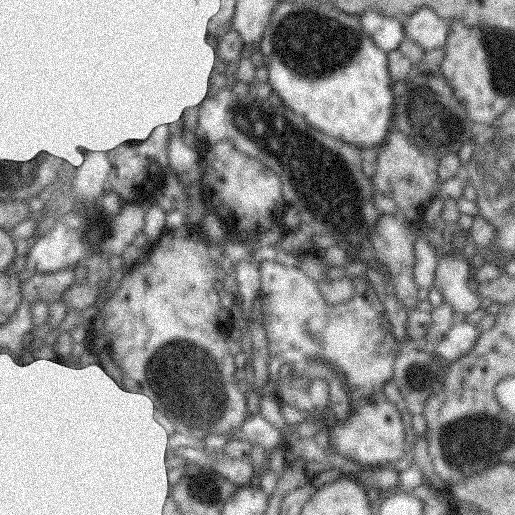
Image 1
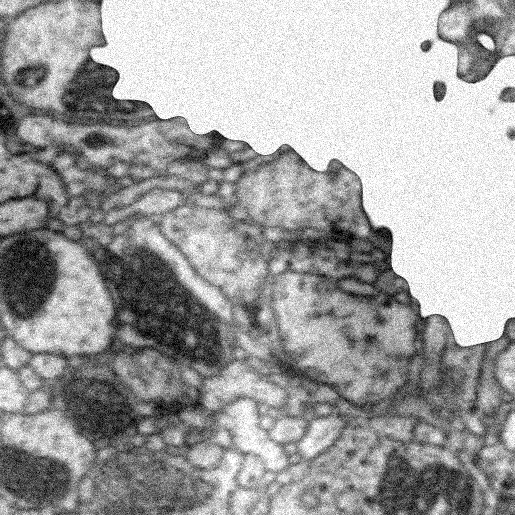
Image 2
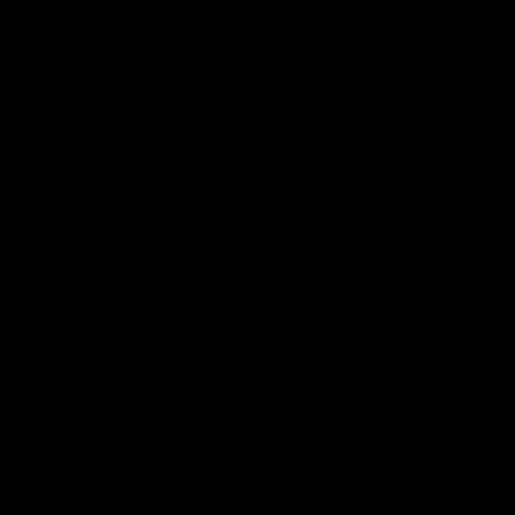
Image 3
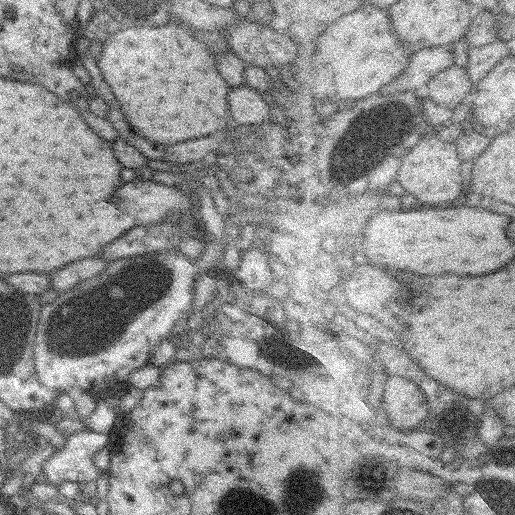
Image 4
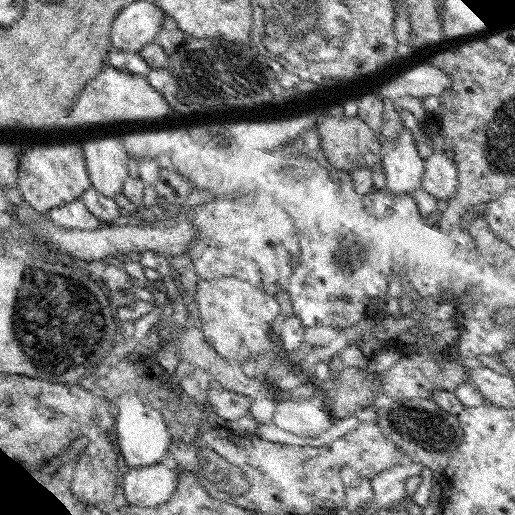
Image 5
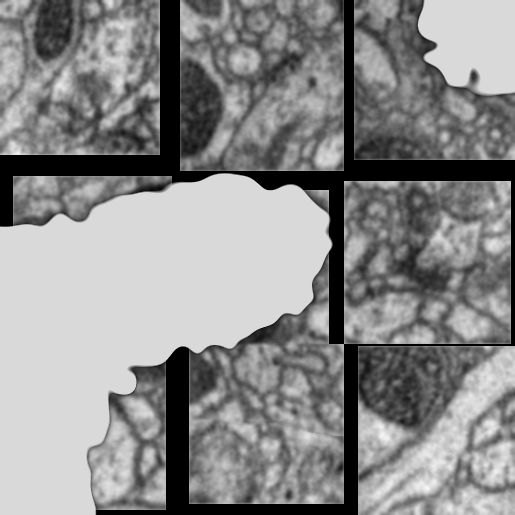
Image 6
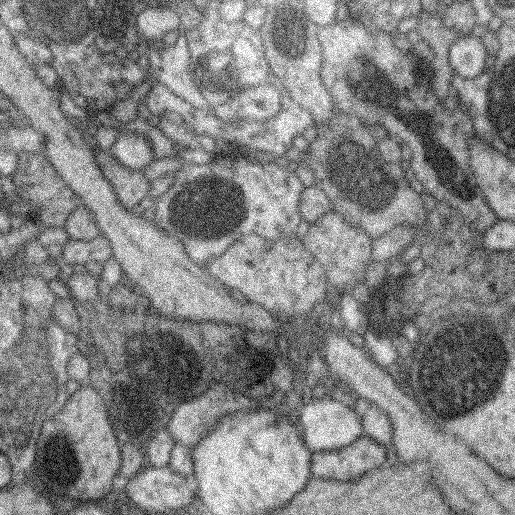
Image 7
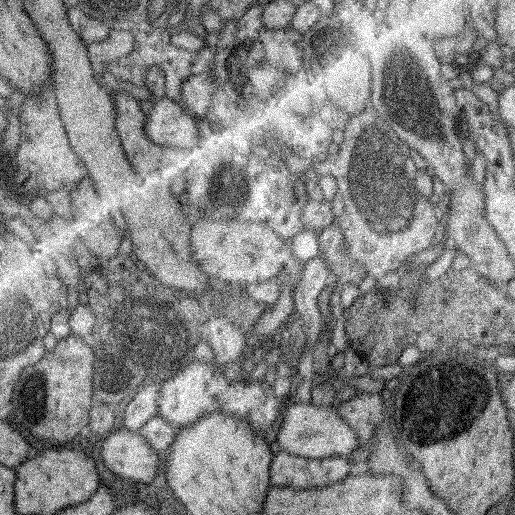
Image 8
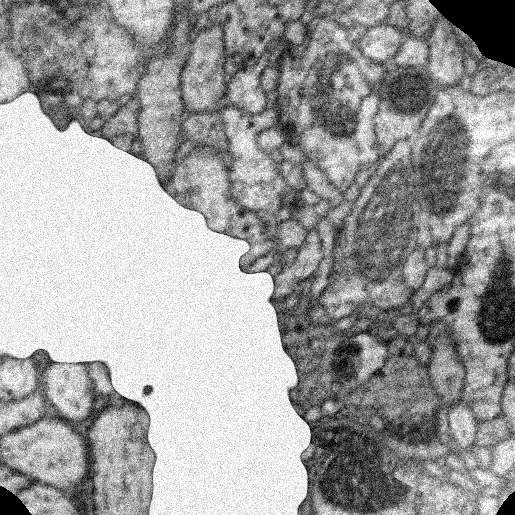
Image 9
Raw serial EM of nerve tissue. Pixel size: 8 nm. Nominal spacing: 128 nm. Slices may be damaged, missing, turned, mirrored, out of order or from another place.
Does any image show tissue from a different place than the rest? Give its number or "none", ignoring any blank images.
4

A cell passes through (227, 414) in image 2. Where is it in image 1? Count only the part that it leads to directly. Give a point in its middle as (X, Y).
(451, 277)

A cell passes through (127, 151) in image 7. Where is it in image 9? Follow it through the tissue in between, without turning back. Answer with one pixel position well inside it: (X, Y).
(244, 92)

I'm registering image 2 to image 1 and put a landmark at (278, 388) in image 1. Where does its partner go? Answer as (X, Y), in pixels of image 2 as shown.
(398, 300)

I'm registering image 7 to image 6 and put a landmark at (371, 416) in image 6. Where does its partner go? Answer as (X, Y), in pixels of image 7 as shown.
(485, 417)

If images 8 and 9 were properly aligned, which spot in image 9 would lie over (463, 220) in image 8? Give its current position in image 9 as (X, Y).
(433, 312)

